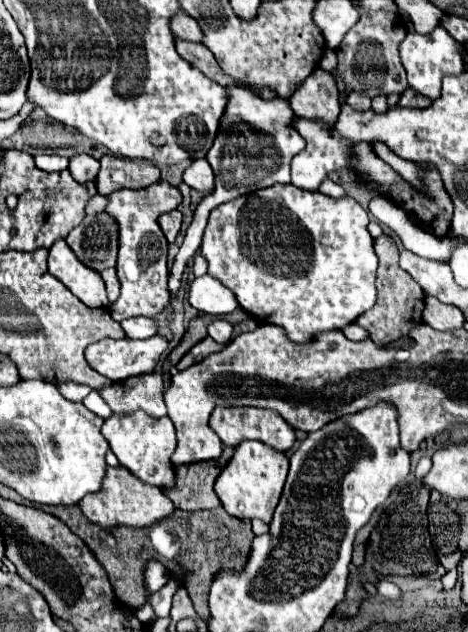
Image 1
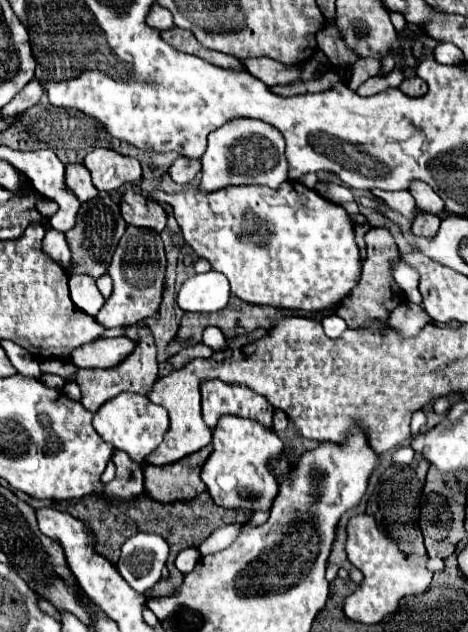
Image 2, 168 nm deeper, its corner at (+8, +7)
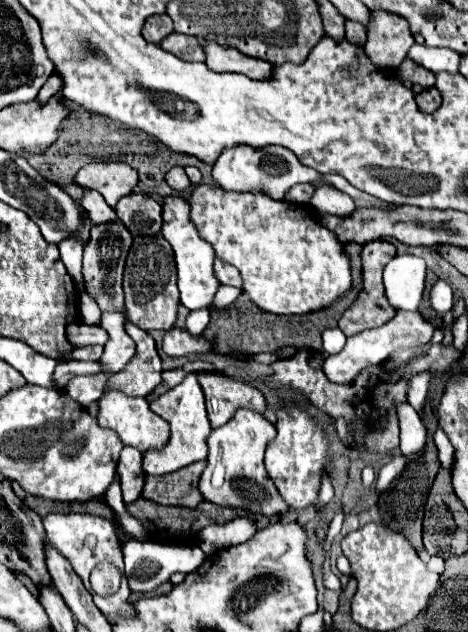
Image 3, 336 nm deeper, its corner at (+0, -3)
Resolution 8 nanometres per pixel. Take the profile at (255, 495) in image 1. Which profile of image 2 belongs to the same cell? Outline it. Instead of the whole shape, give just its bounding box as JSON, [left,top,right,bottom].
[201,416,283,512]

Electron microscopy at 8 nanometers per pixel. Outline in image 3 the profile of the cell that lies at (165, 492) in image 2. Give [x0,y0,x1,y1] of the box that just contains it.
[141,462,205,508]

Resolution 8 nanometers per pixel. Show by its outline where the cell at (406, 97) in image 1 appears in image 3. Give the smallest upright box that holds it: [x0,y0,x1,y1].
[415,88,441,112]

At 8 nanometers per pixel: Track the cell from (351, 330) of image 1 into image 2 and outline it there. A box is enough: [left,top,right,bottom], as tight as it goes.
[323,314,347,336]

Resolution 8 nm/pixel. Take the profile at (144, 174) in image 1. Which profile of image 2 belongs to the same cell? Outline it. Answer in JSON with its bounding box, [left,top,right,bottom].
[83,148,141,192]

